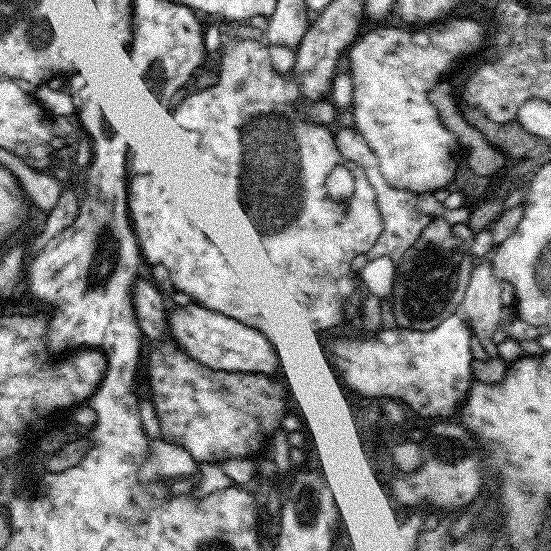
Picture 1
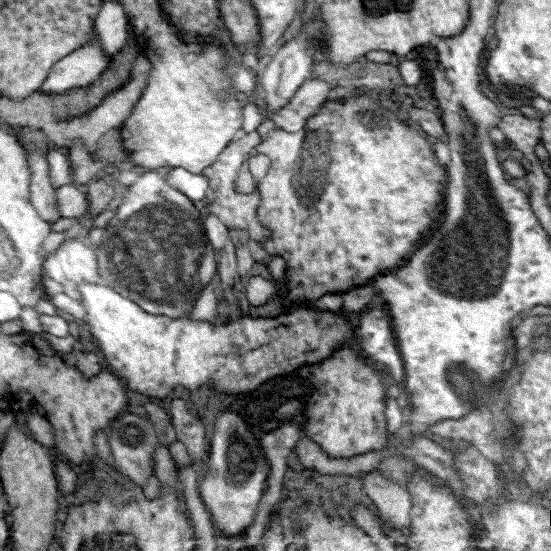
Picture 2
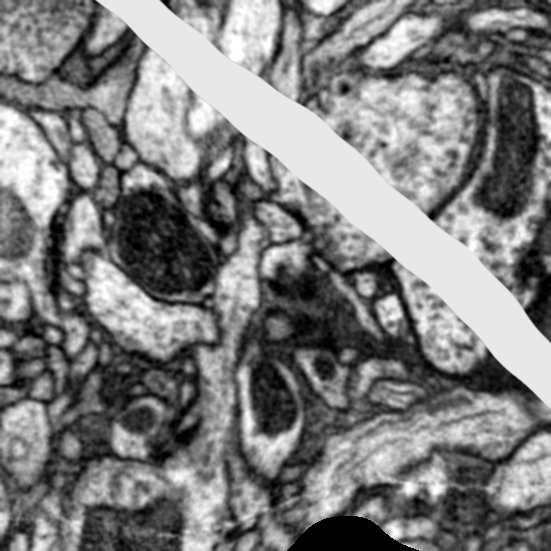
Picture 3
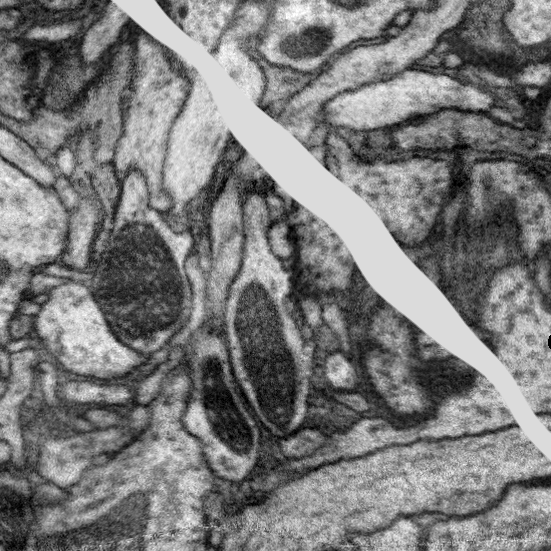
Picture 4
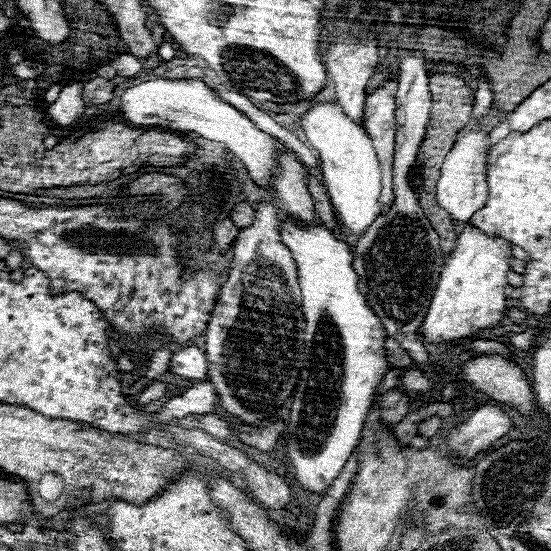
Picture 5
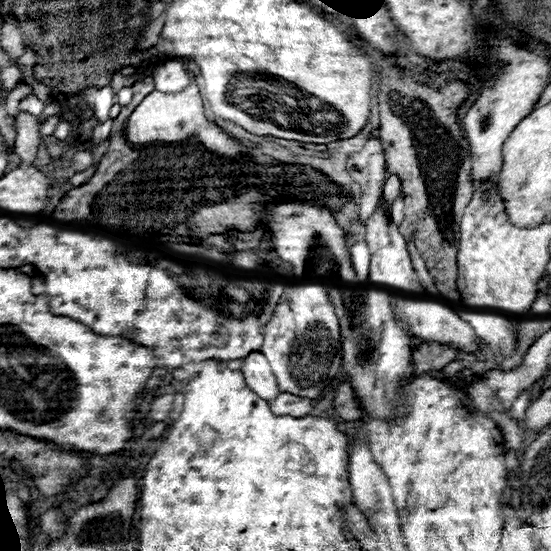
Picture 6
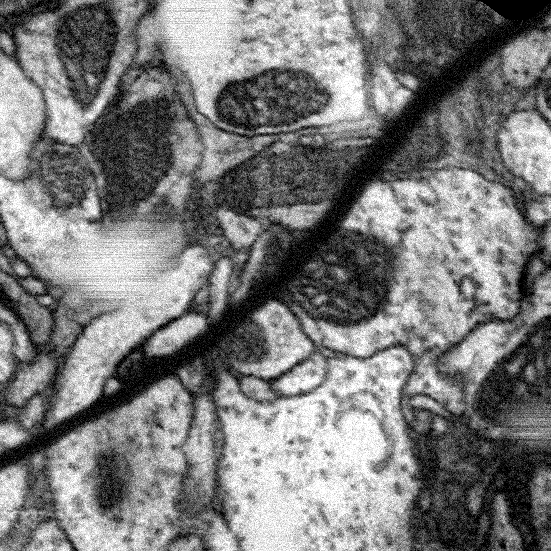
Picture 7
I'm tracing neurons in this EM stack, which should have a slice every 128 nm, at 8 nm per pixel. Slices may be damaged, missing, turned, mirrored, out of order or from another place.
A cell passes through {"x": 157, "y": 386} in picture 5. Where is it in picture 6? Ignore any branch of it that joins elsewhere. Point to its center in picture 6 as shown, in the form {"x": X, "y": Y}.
{"x": 159, "y": 412}

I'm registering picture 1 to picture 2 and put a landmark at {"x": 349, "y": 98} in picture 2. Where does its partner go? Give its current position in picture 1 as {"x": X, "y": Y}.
{"x": 253, "y": 80}

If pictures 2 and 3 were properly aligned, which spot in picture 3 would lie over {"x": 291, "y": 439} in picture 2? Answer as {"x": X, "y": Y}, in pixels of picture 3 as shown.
{"x": 325, "y": 396}

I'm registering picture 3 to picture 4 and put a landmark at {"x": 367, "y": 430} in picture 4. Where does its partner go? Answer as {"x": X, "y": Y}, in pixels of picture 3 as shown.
{"x": 415, "y": 376}

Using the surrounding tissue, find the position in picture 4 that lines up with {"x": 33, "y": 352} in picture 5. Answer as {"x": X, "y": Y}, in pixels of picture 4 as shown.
{"x": 528, "y": 362}

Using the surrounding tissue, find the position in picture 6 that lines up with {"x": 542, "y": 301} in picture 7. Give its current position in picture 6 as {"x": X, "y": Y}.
{"x": 18, "y": 304}

